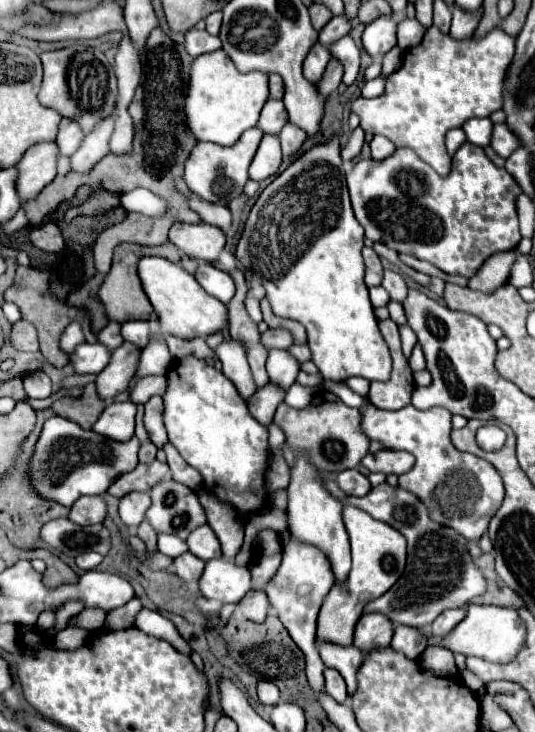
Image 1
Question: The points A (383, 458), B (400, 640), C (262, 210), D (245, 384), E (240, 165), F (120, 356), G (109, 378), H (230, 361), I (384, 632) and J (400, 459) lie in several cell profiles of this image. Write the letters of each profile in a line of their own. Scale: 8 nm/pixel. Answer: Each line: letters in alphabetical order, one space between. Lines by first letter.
A J
B
C
D H
E
F G
I

